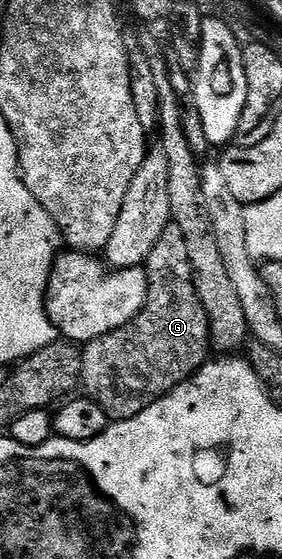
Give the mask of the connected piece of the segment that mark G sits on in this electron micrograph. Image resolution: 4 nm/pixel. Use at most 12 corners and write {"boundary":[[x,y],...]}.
{"boundary":[[182,229],[146,268],[146,305],[83,344],[82,387],[133,418],[209,362]]}

